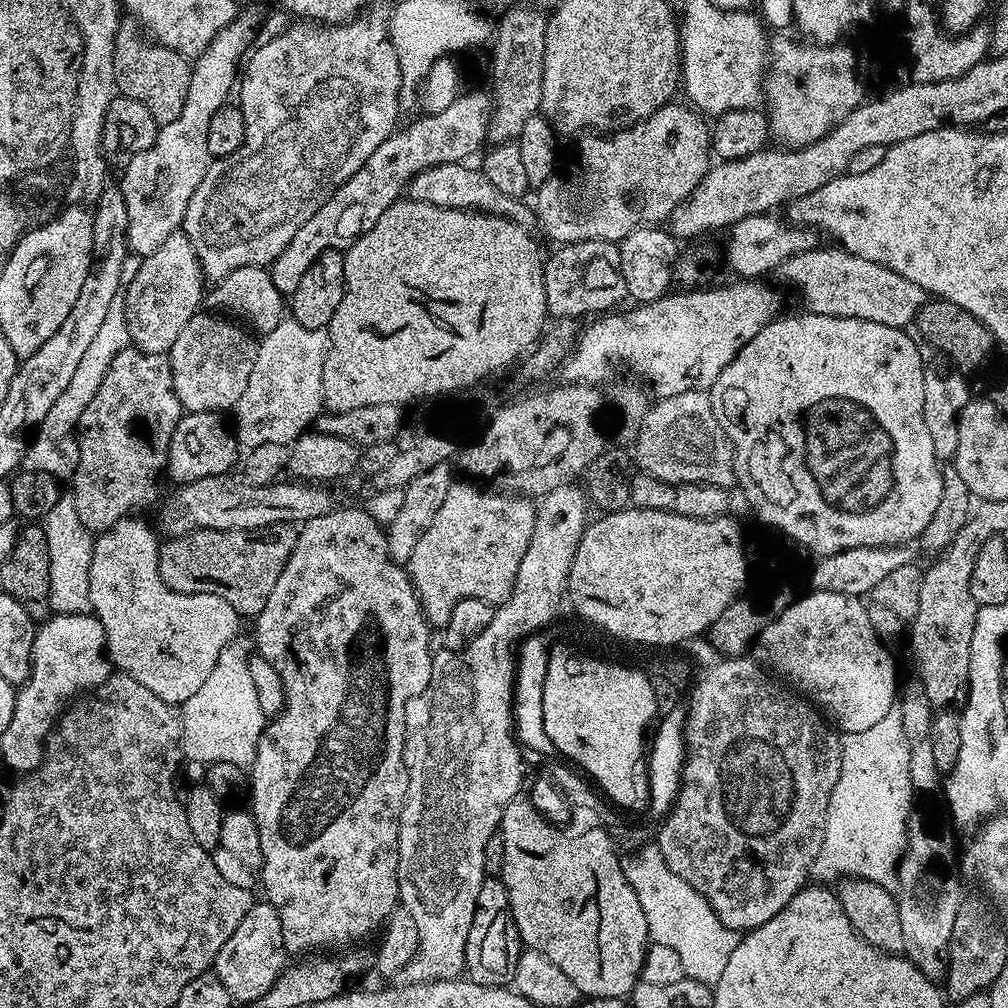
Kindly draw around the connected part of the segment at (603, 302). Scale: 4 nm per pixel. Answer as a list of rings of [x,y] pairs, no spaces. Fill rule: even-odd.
[[[583,240],[553,247],[553,252],[549,251],[544,261],[549,317],[592,318],[619,309],[623,305],[620,303],[628,296],[626,281],[619,266],[619,248],[619,243],[610,240]]]

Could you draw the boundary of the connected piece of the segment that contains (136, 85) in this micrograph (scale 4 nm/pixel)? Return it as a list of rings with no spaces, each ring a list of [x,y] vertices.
[[[121,19],[118,34],[114,38],[114,78],[119,95],[134,98],[134,102],[142,102],[150,114],[154,114],[157,125],[169,124],[182,114],[182,106],[186,106],[186,90],[190,90],[190,74],[192,64],[189,57],[178,54],[166,46],[142,34],[142,28],[135,19]]]

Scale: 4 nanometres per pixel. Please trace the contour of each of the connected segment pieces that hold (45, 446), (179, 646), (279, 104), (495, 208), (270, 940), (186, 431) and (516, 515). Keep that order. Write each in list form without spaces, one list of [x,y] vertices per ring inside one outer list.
[[[123,299],[110,302],[110,311],[102,321],[98,334],[90,341],[86,354],[82,354],[82,362],[78,362],[78,370],[74,370],[74,378],[66,390],[62,390],[54,406],[46,414],[46,418],[35,429],[27,450],[24,451],[23,467],[30,472],[51,472],[57,478],[67,477],[78,466],[78,425],[80,415],[86,406],[90,406],[90,398],[98,394],[98,386],[102,386],[102,378],[122,349],[129,347],[128,327],[124,313]]]
[[[129,514],[114,525],[95,537],[92,546],[92,557],[90,558],[90,602],[92,603],[91,611],[102,622],[104,627],[104,642],[106,645],[106,655],[113,665],[123,675],[134,678],[134,682],[142,682],[142,686],[146,686],[146,690],[158,694],[158,698],[162,698],[162,702],[173,706],[183,706],[187,700],[194,698],[194,693],[202,686],[202,682],[206,682],[210,670],[214,670],[214,666],[218,662],[218,658],[229,647],[228,644],[236,636],[236,631],[240,628],[242,617],[239,612],[234,610],[234,606],[230,606],[230,602],[226,602],[226,598],[218,598],[218,594],[206,594],[199,592],[198,594],[186,594],[185,592],[175,592],[166,586],[166,582],[162,582],[162,578],[158,574],[158,558],[160,557],[161,541],[156,540],[158,532],[155,527],[152,528],[144,520],[139,520],[139,515]]]
[[[368,12],[357,15],[343,24],[327,24],[323,22],[296,22],[284,32],[278,34],[266,46],[255,49],[247,57],[242,68],[242,75],[238,80],[238,107],[242,110],[242,118],[246,118],[246,138],[244,145],[234,154],[213,159],[208,165],[202,182],[198,182],[198,190],[190,198],[190,206],[186,206],[186,214],[182,225],[183,232],[190,238],[190,246],[198,254],[200,269],[209,281],[215,282],[226,278],[234,270],[242,266],[271,266],[286,250],[290,238],[298,234],[298,230],[305,222],[326,203],[337,188],[341,188],[357,170],[364,165],[366,158],[386,142],[392,133],[397,131],[396,115],[402,112],[400,98],[402,95],[402,81],[400,79],[400,63],[396,47],[390,39],[390,20],[387,15],[380,12]]]
[[[467,163],[459,164],[439,164],[430,166],[408,181],[406,189],[407,199],[414,202],[422,202],[430,206],[442,206],[443,208],[457,208],[458,210],[468,210],[469,212],[488,212],[491,216],[501,216],[507,220],[513,220],[523,228],[531,229],[534,224],[534,212],[523,203],[521,197],[502,194],[502,190],[496,189],[486,178],[486,174],[479,167],[467,168]]]
[[[256,902],[246,918],[238,922],[238,930],[226,938],[226,946],[218,950],[214,971],[222,986],[226,986],[226,994],[230,994],[237,1005],[255,1005],[283,974],[286,967],[284,956],[286,949],[282,938],[282,918],[278,910],[267,902]]]
[[[184,412],[178,426],[174,426],[174,434],[170,438],[166,476],[179,486],[198,482],[198,478],[214,478],[226,476],[237,467],[236,450],[238,443],[235,431],[229,421],[218,412]]]
[[[452,483],[446,502],[438,506],[434,522],[414,546],[406,565],[420,595],[424,617],[432,626],[443,626],[450,618],[450,610],[466,598],[478,598],[493,606],[510,598],[518,566],[522,566],[522,554],[526,554],[534,534],[536,505],[531,499],[499,490],[479,492],[472,484]]]

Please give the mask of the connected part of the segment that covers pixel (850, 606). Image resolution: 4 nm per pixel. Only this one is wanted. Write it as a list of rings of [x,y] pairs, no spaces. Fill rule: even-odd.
[[[809,591],[807,595],[801,595],[786,610],[782,610],[782,614],[770,621],[756,637],[754,644],[760,647],[759,659],[781,681],[787,682],[813,705],[823,709],[841,733],[870,730],[874,722],[882,722],[882,718],[893,711],[898,696],[896,664],[888,653],[891,651],[874,634],[868,617],[868,604],[861,597],[814,591]]]

